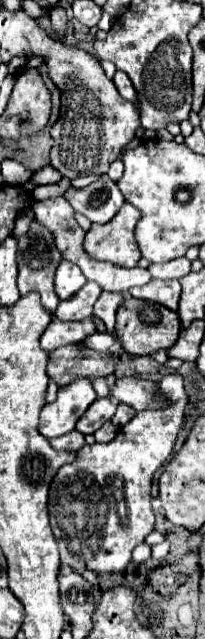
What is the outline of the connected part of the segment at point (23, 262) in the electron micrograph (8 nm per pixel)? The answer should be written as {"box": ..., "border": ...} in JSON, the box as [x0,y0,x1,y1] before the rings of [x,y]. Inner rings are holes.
{"box":[17,219,61,311],"border":[[[35,219],[29,225],[29,231],[21,237],[17,237],[17,265],[19,265],[19,293],[27,295],[29,291],[39,291],[41,295],[41,303],[45,309],[55,311],[59,305],[59,297],[55,295],[53,289],[53,277],[57,271],[57,265],[61,263],[61,253],[57,251],[55,243],[53,243],[53,233],[47,227],[41,227],[41,223],[37,223]]]}

